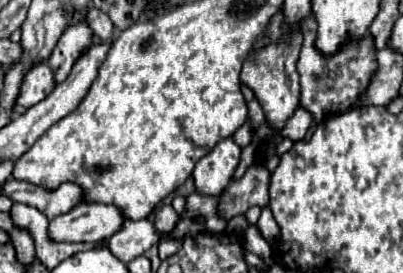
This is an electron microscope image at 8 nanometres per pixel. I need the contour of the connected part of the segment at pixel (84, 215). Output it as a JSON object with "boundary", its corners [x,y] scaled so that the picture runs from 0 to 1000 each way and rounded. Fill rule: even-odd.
{"boundary":[[[196,744],[176,773],[122,810],[122,875],[136,890],[246,890],[290,853],[305,788],[280,751]]]}

